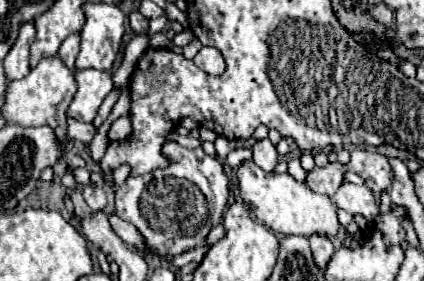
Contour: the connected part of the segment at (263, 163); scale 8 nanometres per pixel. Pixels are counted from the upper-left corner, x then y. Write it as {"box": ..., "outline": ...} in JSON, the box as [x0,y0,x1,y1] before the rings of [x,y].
{"box":[252,139,278,171],"outline":[[[270,139],[256,141],[252,147],[252,155],[254,155],[254,163],[258,167],[262,167],[264,171],[274,171],[276,163],[278,163],[278,153],[276,153],[276,147],[270,143]]]}

